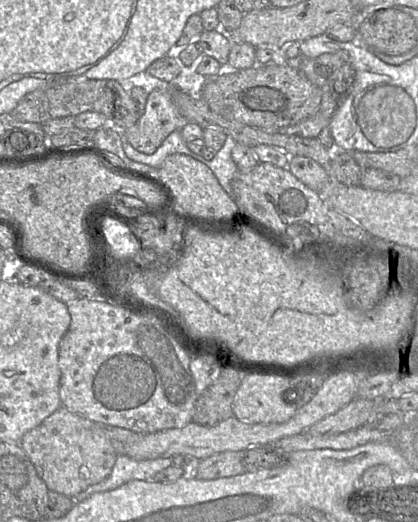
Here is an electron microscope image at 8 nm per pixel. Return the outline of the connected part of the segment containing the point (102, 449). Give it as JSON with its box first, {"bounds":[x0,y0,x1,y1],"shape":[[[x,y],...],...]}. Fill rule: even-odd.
{"bounds":[19,406,119,498],"shape":[[[61,406],[40,425],[23,435],[19,444],[28,455],[37,474],[46,483],[49,490],[73,498],[90,485],[97,484],[110,475],[119,453],[117,446],[106,435],[99,424],[103,423],[95,423]]]}

